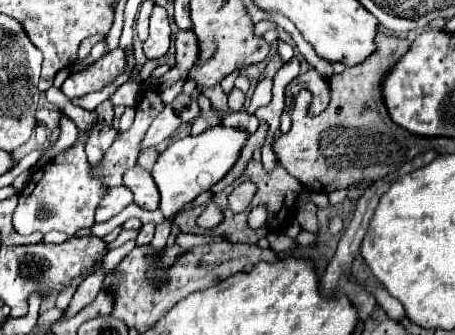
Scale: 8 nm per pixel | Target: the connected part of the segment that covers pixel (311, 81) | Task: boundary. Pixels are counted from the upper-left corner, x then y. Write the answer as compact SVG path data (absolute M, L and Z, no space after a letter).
M306 71L302 75L298 75L296 79L292 79L286 87L286 107L282 111L282 117L280 117L280 133L286 133L290 131L290 111L292 111L292 101L294 97L298 95L300 89L308 89L312 93L312 107L310 107L310 115L320 115L326 107L328 107L328 101L330 101L330 91L328 91L328 85L326 81L314 71Z

